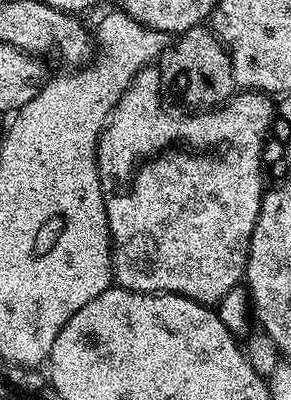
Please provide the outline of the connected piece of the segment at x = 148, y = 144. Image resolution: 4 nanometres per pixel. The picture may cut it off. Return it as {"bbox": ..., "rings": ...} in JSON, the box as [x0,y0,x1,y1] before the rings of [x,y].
{"bbox":[96,66,274,306],"rings":[[[149,66],[144,68],[133,78],[128,89],[124,91],[123,97],[114,109],[114,115],[110,120],[110,130],[101,132],[100,139],[96,142],[96,165],[100,167],[100,185],[102,186],[102,194],[104,195],[104,205],[106,206],[106,218],[108,219],[108,234],[112,245],[112,275],[115,283],[122,288],[129,288],[132,292],[177,292],[180,296],[190,298],[199,304],[216,306],[220,300],[232,288],[237,287],[244,280],[244,271],[246,270],[246,262],[248,261],[248,251],[250,250],[250,238],[254,234],[254,226],[258,222],[258,214],[260,213],[260,203],[266,191],[266,168],[262,163],[264,159],[264,145],[270,135],[270,129],[274,123],[274,100],[271,95],[263,92],[253,92],[251,90],[240,90],[233,95],[232,99],[227,101],[223,106],[217,106],[211,110],[196,110],[188,116],[175,116],[172,112],[164,109],[164,100],[160,97],[160,76],[155,72],[155,67]]]}

